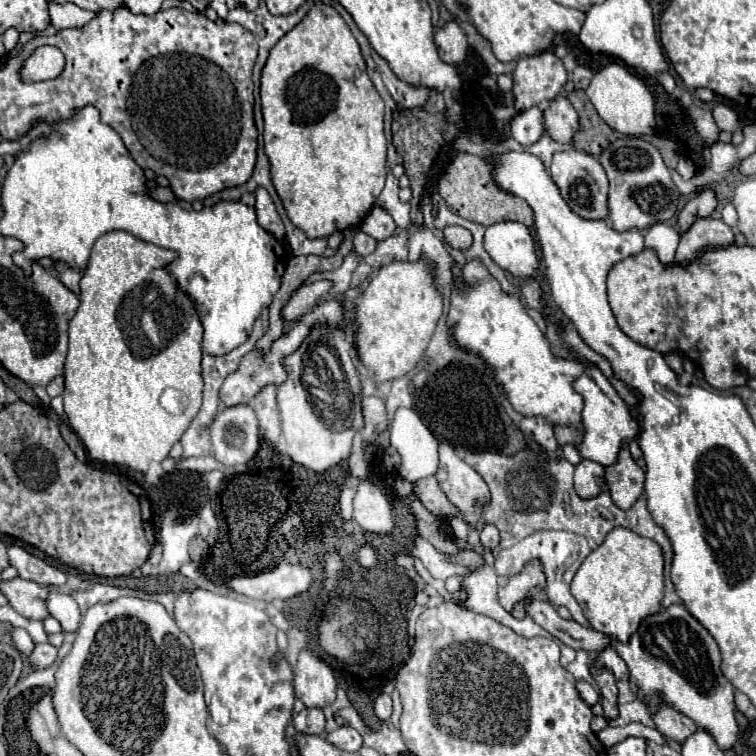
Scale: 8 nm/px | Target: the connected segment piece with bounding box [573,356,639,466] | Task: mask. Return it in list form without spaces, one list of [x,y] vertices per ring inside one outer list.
[[[575,356],[577,362],[585,364],[583,374],[573,382],[573,388],[577,394],[583,396],[585,406],[581,412],[581,424],[583,424],[583,442],[579,444],[579,452],[583,458],[589,458],[593,462],[601,462],[603,466],[609,466],[617,460],[617,452],[621,448],[621,440],[631,440],[637,436],[639,426],[629,414],[629,406],[619,398],[617,390],[611,386],[611,382],[605,378],[605,374],[585,360],[583,356]]]

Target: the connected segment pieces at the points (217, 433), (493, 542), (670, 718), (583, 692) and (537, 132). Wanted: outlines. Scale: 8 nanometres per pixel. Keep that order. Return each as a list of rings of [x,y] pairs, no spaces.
[[[249,404],[227,406],[209,424],[213,456],[227,466],[247,464],[259,450],[257,416]]]
[[[483,524],[481,526],[481,532],[479,532],[479,540],[481,540],[481,544],[485,546],[485,550],[489,550],[489,552],[493,552],[497,546],[499,546],[499,530],[495,528],[495,524]]]
[[[661,702],[657,706],[657,712],[653,716],[657,730],[667,736],[673,738],[677,742],[683,742],[687,736],[691,736],[691,732],[697,730],[695,722],[691,718],[687,718],[685,714],[681,714],[679,710],[675,710],[671,704]]]
[[[586,681],[576,682],[576,688],[581,698],[589,705],[593,706],[600,700],[599,693]]]
[[[529,108],[525,112],[519,112],[511,122],[511,134],[521,146],[535,144],[543,136],[543,122],[541,122],[541,110]]]

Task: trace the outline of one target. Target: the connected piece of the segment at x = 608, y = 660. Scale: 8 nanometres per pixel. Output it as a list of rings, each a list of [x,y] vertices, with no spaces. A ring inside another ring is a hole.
[[[607,648],[607,650],[603,650],[601,654],[597,654],[597,664],[605,664],[613,674],[615,674],[615,678],[617,680],[629,680],[629,670],[627,670],[627,664],[615,654],[615,650],[611,650],[611,648]]]

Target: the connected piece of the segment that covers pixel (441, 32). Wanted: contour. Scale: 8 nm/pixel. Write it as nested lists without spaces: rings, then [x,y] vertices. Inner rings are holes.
[[[449,20],[443,28],[437,28],[435,30],[435,46],[437,46],[439,58],[445,64],[459,64],[465,58],[465,54],[467,54],[467,36],[465,36],[463,28],[455,20]]]

